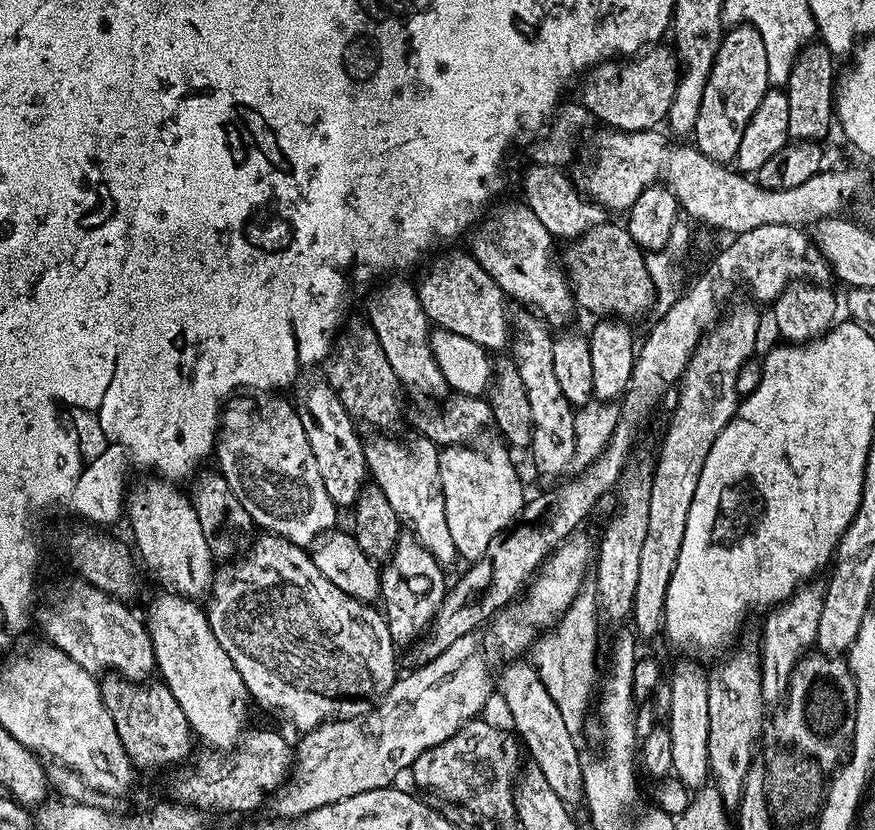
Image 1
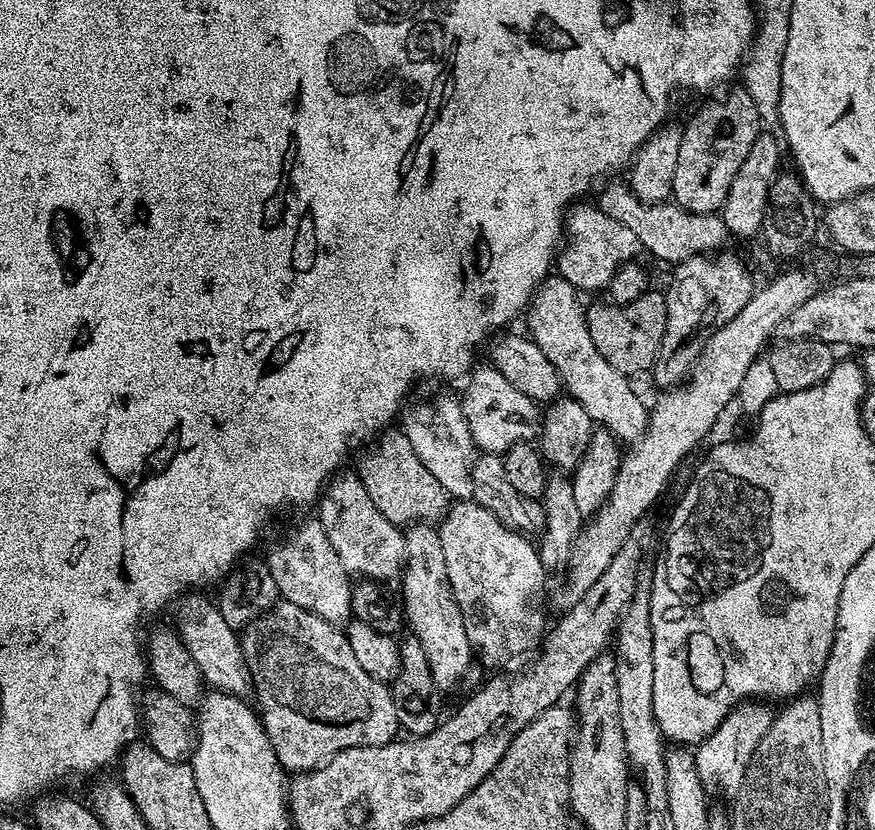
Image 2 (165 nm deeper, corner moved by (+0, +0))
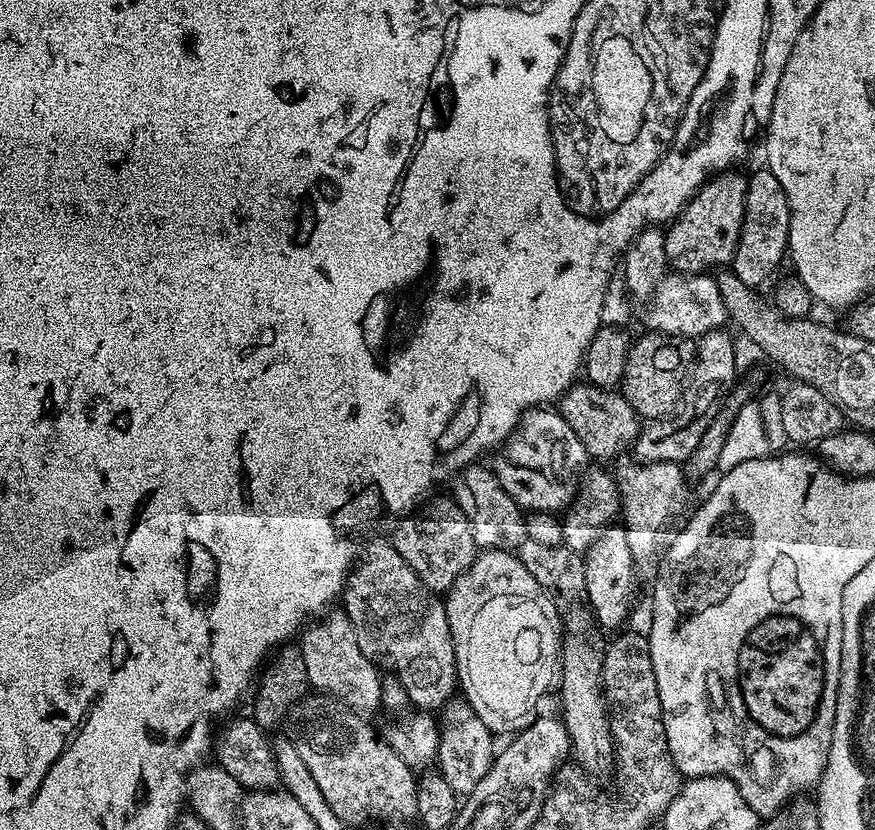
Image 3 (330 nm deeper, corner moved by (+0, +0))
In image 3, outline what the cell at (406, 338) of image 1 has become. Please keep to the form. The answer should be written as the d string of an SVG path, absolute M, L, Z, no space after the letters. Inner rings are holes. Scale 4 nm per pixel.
M483 463L468 465L453 481L452 498L466 516L471 529L474 530L477 547L493 551L513 551L519 549L521 542L527 539L526 521L523 509L502 490L491 467L483 468Z

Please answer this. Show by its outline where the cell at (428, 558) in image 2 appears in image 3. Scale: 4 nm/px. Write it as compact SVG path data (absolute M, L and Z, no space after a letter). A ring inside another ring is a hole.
M463 698L449 700L441 709L436 764L446 784L457 796L467 796L486 776L496 755L494 736Z

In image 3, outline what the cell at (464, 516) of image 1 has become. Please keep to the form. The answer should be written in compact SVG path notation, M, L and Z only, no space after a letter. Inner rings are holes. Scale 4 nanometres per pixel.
M484 550L476 555L474 562L457 578L454 586L448 589L446 595L443 597L443 602L444 609L446 610L446 622L450 626L450 638L454 642L456 679L458 681L459 691L462 693L462 698L473 708L474 713L477 714L478 718L482 720L491 733L499 734L499 732L510 732L508 734L516 734L520 732L521 729L529 725L530 717L537 711L537 709L535 710L536 703L538 703L551 688L553 691L560 674L562 625L554 602L548 597L546 590L542 590L542 586L538 586L537 580L534 579L534 574L530 574L530 570L526 570L526 566L522 566L519 555L513 554L511 551L493 550Z

